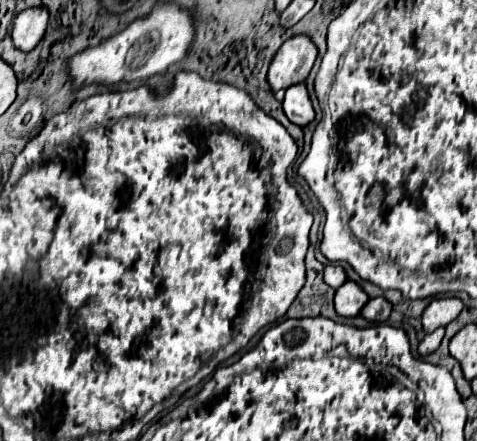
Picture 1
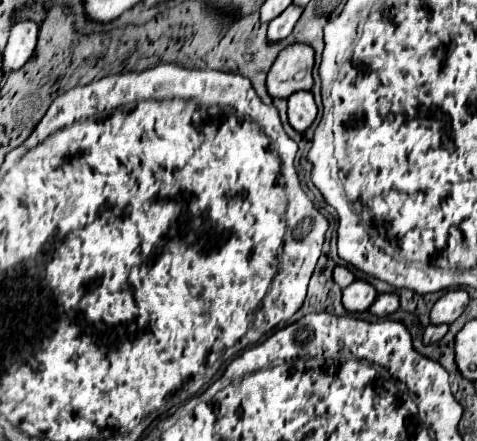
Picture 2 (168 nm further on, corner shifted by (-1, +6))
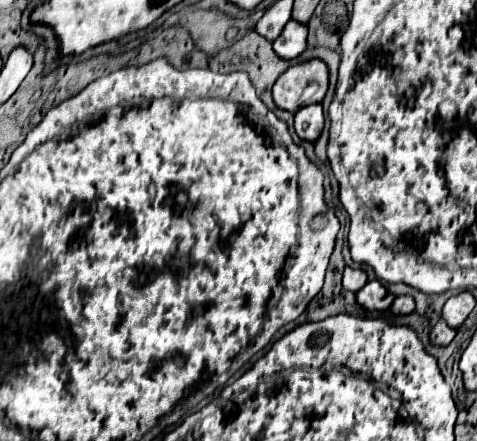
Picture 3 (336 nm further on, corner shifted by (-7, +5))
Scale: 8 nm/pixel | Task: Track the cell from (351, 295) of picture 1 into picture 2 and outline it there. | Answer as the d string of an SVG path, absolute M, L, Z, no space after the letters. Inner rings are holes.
M355 280L343 290L343 306L347 312L365 312L375 302L377 290L363 280Z

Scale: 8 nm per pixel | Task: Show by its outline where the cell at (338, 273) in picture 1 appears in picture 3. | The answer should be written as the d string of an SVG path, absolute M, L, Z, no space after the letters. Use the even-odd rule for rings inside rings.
M345 267L345 273L343 273L343 287L345 287L347 291L353 291L353 293L355 293L355 291L359 291L365 283L367 283L365 271Z

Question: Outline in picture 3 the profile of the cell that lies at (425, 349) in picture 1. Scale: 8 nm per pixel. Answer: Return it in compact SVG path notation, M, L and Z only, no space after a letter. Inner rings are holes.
M441 319L441 321L431 329L431 333L429 333L429 341L431 341L433 345L449 345L453 337L455 337L455 329L449 327L443 319Z

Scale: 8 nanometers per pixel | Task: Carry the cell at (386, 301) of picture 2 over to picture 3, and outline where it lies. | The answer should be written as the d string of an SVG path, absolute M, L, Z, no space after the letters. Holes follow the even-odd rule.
M407 295L395 297L395 301L393 301L393 305L391 305L391 313L395 313L395 315L403 313L403 315L407 315L407 313L411 313L411 311L415 311L415 301L413 301L411 297L407 297Z

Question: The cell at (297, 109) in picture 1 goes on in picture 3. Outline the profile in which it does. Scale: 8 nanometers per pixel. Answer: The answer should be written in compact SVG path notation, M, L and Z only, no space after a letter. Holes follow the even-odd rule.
M307 105L295 113L295 133L305 139L315 143L317 137L323 131L323 109L321 105Z

